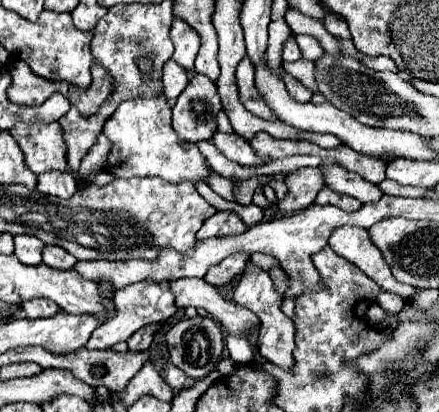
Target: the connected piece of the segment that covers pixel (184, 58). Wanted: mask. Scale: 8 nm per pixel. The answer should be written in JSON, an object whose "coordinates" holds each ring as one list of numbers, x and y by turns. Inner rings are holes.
{"coordinates":[[173,18,171,40,175,44,173,60,179,66,183,66,185,70,193,70,193,60,199,52,199,34,195,30,191,30,191,26,185,20]]}

